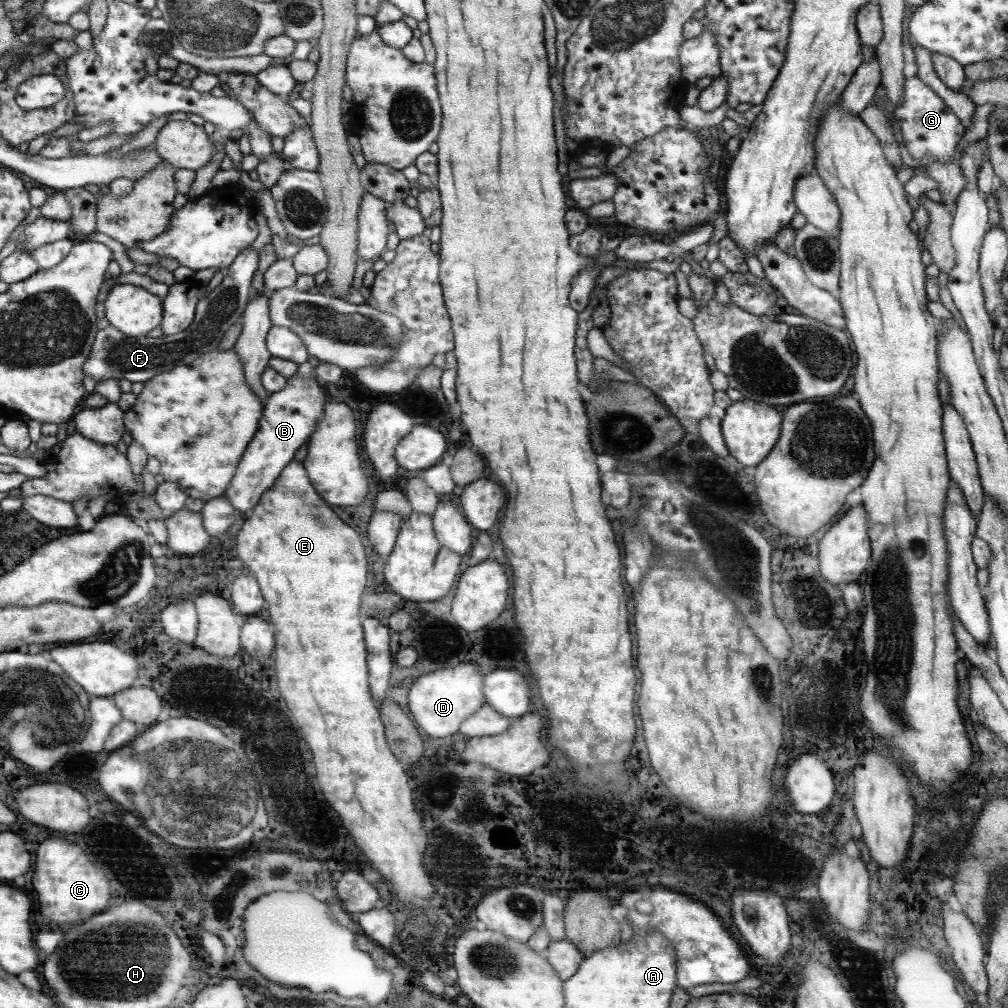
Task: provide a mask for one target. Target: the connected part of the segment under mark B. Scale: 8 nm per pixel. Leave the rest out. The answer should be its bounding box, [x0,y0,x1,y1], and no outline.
[224,374,325,517]

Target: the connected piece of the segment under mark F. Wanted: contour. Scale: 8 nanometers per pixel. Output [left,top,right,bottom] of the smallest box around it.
[84,246,259,383]

